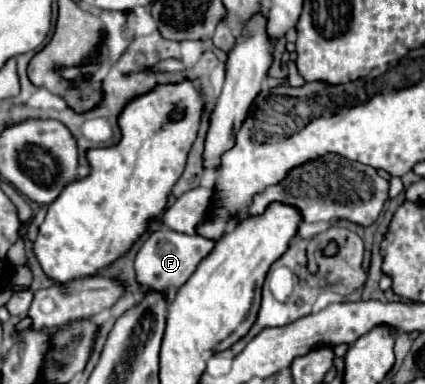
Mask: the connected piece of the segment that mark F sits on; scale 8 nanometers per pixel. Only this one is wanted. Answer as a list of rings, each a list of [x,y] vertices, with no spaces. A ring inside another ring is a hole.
[[[157,230],[157,232],[149,232],[149,236],[143,238],[141,250],[137,252],[135,258],[135,272],[137,272],[137,280],[141,284],[141,290],[159,290],[165,294],[173,294],[175,288],[183,286],[189,276],[195,272],[195,268],[199,266],[199,262],[215,248],[215,240],[205,238],[205,236],[189,236],[189,234],[181,234],[175,230]]]

